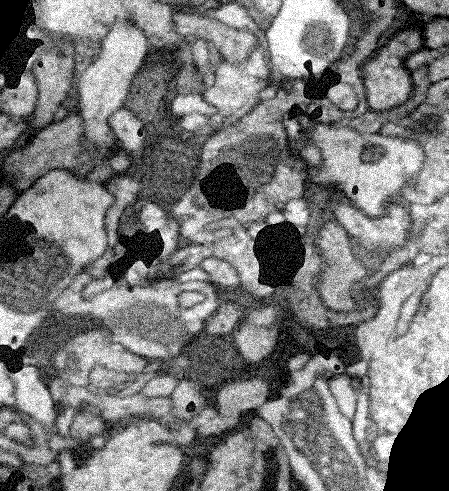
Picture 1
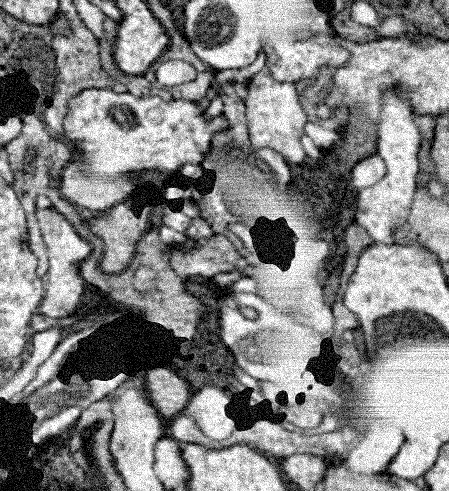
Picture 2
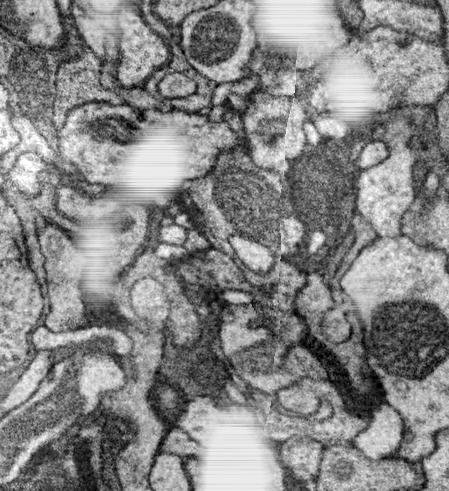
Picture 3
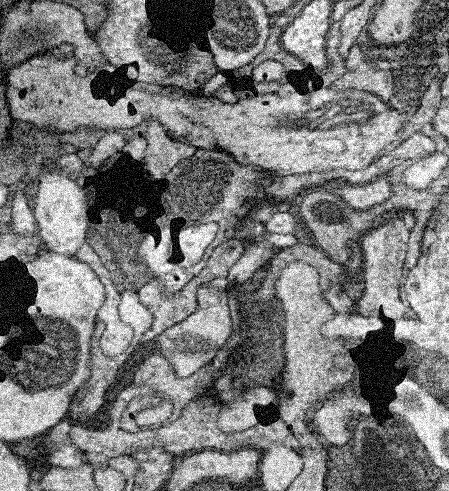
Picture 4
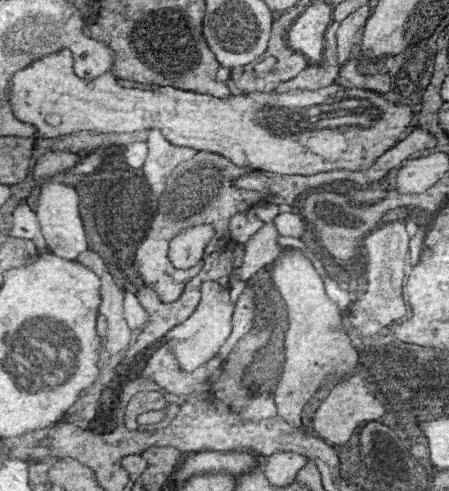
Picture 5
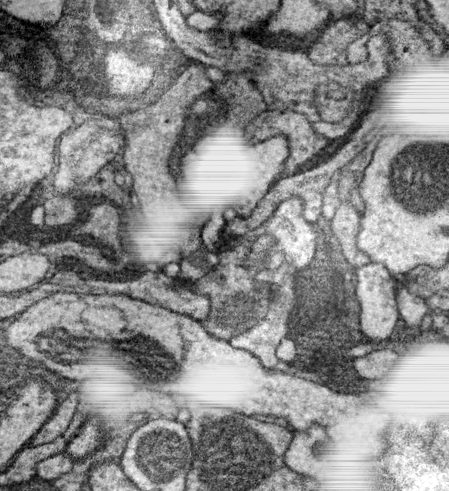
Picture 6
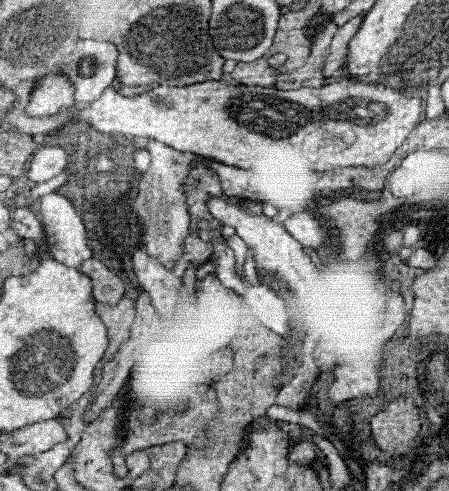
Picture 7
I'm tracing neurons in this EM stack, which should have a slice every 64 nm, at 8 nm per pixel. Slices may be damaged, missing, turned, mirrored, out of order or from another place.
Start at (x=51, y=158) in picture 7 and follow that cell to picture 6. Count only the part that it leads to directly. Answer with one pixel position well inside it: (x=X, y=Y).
(x=378, y=363)

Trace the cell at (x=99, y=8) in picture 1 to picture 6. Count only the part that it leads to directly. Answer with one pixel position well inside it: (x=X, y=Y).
(x=170, y=352)

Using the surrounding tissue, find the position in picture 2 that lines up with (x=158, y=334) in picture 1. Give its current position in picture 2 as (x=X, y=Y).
(x=267, y=358)

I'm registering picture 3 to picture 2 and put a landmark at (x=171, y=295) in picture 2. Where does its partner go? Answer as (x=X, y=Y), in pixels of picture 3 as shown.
(x=171, y=308)

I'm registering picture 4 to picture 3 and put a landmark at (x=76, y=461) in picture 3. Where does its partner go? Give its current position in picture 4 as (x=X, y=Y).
(x=372, y=448)

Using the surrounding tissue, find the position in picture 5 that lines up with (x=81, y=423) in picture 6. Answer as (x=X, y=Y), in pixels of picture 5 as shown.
(x=323, y=41)

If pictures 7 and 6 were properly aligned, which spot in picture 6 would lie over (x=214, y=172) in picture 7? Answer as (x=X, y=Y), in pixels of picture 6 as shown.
(x=216, y=319)

